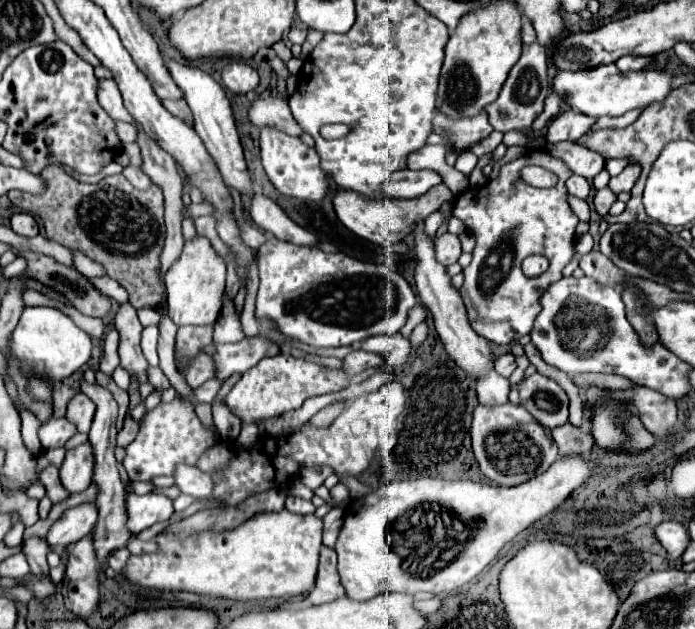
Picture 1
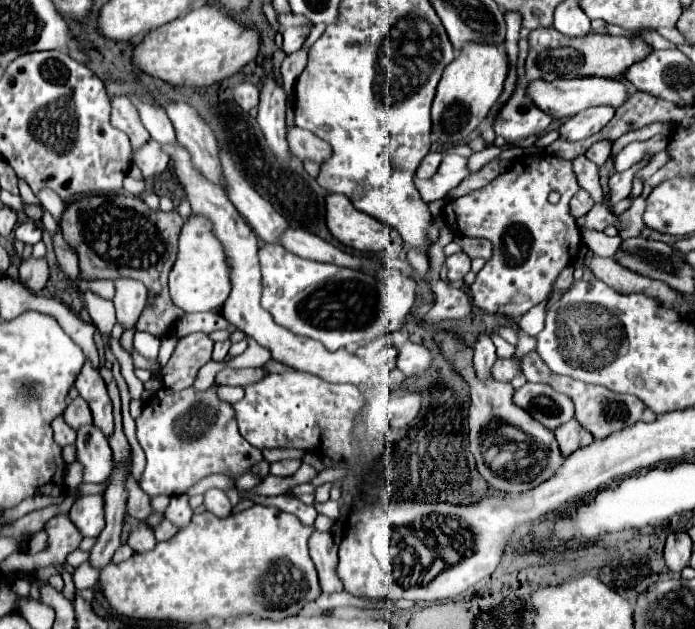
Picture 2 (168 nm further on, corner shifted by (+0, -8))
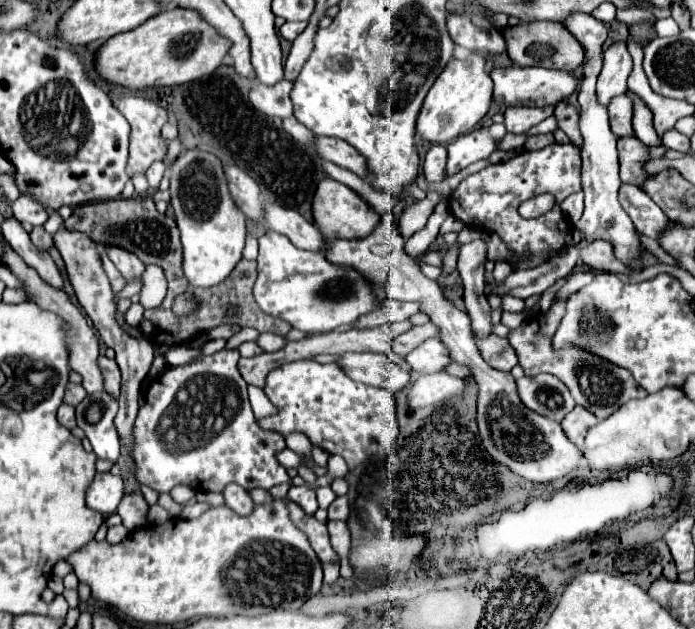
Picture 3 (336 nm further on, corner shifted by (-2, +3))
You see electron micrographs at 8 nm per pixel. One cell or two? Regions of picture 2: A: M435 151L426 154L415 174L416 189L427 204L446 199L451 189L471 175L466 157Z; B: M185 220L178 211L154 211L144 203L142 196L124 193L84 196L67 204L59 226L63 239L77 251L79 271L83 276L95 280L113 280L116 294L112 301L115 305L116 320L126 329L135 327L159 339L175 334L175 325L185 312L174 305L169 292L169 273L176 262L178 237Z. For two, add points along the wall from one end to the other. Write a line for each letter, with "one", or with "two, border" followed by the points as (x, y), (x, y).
A: two, border (444, 153), (437, 170), (430, 177), (416, 179)
B: two, border (113, 280), (119, 277), (137, 278), (147, 289), (147, 305), (140, 312), (135, 326)

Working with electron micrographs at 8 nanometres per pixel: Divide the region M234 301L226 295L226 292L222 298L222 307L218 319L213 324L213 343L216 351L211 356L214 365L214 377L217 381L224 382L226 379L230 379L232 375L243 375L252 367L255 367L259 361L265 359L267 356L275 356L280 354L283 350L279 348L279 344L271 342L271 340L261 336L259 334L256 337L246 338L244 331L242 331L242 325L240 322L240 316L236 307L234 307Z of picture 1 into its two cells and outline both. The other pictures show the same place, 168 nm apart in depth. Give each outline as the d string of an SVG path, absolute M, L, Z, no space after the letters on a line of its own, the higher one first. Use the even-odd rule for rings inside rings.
M225 292L220 314L213 324L213 342L233 344L246 338L244 331L242 331L242 325L240 325L241 315L238 314L234 305L234 301Z
M259 334L256 337L245 338L239 343L220 344L214 343L216 351L211 356L214 365L214 377L217 381L224 382L232 375L243 375L259 361L267 356L275 356L283 350L279 344Z

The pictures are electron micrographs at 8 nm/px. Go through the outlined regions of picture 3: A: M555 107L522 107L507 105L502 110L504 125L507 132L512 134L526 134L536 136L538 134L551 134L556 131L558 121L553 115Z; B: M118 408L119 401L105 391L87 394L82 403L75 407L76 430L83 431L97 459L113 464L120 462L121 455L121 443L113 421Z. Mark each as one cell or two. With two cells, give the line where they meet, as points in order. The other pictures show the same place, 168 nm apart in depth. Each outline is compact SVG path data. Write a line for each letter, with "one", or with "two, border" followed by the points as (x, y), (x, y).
A: two, border (552, 115), (545, 117), (524, 132)
B: one

